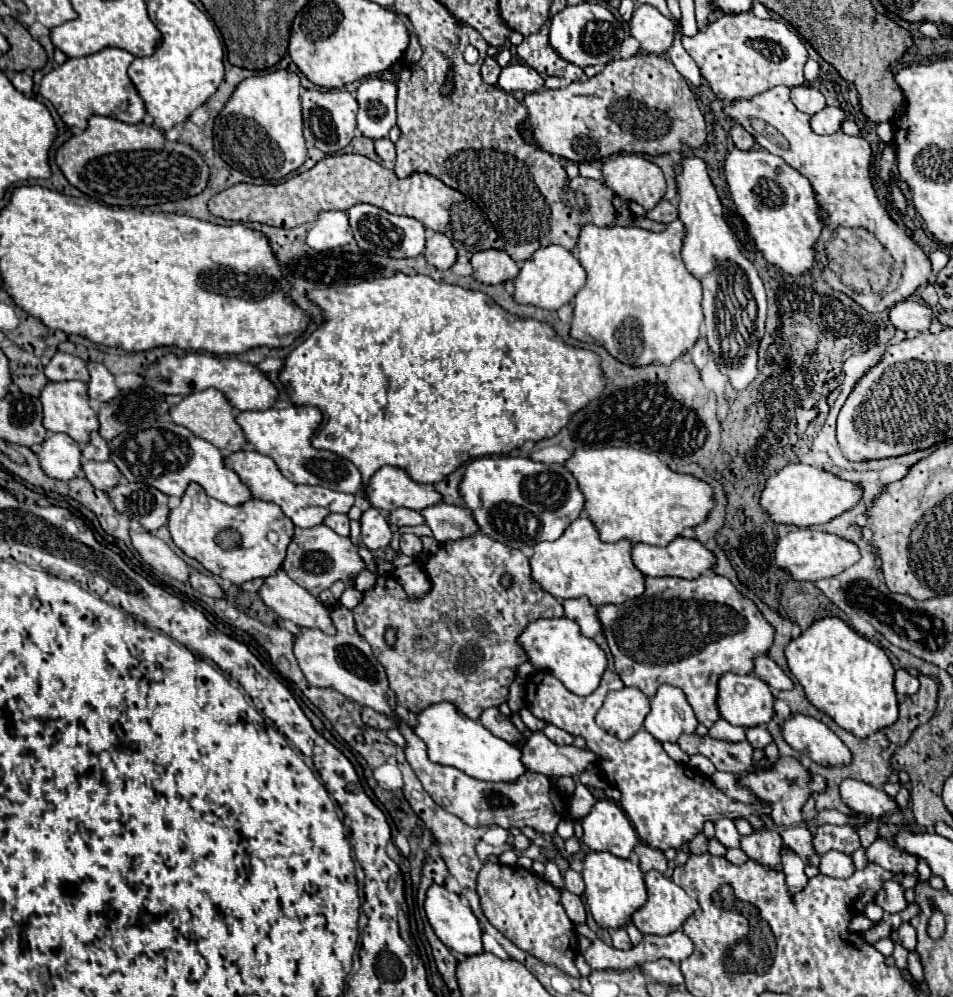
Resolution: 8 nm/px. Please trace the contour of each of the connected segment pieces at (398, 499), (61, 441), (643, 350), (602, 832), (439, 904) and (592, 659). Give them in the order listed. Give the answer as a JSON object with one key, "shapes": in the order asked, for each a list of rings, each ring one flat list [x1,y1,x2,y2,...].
{"shapes":[[[382,467,368,485,366,497,372,507,380,511,392,511,398,507,410,507,422,511,442,501,440,493,430,485,414,483,406,469]],[[48,433,38,457,44,473,52,479,70,481,82,471,82,449,66,433]],[[680,219,666,225,664,231,648,231,636,225,620,227,598,227,584,225,578,237,578,259,588,273,586,285,574,297,574,321,572,321,572,337,584,343,598,343,606,347,618,361,628,365,646,365,648,361,670,365,678,359,686,349,690,349,700,337,702,315,702,285,700,281,688,273,680,249,682,249,684,225]],[[598,799,582,819,582,843,592,851,610,851,628,857,638,843,638,835,622,807,612,799]],[[432,885,426,893,426,901,424,901,424,909,428,915,428,921,434,929,434,933,438,935,438,939,450,947,454,953,462,953,466,957,470,955,480,955,484,953,484,945,482,945,482,927,476,919,476,915,472,913,470,905,456,893,450,893,446,887,440,885]],[[568,617,558,619,538,619,520,635,520,645,524,645,530,663,536,669,550,671,554,677,558,677,568,691,576,695,590,695,600,685,600,679,608,667,606,653,598,647,594,639,588,639,580,633,580,627,576,621]]]}

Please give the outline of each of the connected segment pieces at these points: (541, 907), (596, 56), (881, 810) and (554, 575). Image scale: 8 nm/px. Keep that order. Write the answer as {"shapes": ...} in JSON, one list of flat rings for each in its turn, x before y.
{"shapes":[[[488,861,478,873,478,895,490,923,498,927,514,945,544,963,560,967,572,977,580,977,574,965,574,957,578,953,578,933,560,903,558,887,520,865,510,867]],[[582,1,578,5,566,5,560,13,552,17,550,45,566,61,586,67,586,65,606,65,620,53,620,43,626,37,626,25,608,7,598,1]],[[844,779,840,785,840,795,850,809,868,817,886,817,898,811,898,803,894,801,894,797,864,781]],[[586,515,576,519,560,539,538,543,530,557,530,567,534,581,556,599,578,599,588,595,592,605,600,607,606,603,620,605,644,593,644,575,632,563,632,541,604,543,596,525]]]}

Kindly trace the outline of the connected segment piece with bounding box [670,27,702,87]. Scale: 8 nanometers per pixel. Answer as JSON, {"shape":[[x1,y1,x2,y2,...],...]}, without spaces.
{"shape":[[680,27,676,29,676,41,670,49,670,59,676,65,676,69,688,79,690,85,694,85,694,87,702,85,702,75,700,75,700,69,698,69,696,61,692,61,692,57,686,53,686,49,680,43]]}

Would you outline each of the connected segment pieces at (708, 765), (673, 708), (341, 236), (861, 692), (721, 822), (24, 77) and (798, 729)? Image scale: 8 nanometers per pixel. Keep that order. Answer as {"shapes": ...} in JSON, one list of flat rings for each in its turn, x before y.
{"shapes":[[[692,755,692,757,690,757,690,761,688,761,688,767,696,769,696,773,706,775,706,777,710,777,710,775,716,771,716,767,712,765,712,761,710,761,710,759,706,759,704,755]],[[662,685,652,699,652,711,644,721,644,729,660,743,678,741,682,733,694,733,698,719,682,689]],[[326,211,320,213,312,229,308,231,308,245,316,251,328,251,350,243,352,229,348,223,348,215,344,211]],[[824,617,814,621,800,637,792,639,786,645,786,659,792,675,802,683,806,697,828,713,840,727,852,731,856,737,868,737,876,729,890,725,898,717,898,697,894,689,894,665,884,653,882,647,858,635,846,621,840,617]],[[722,817,716,821,716,839,724,845,724,847,740,847,740,833,736,831,734,821,730,821,728,817]],[[14,73,14,75,12,75,12,85,14,85,20,93,24,93,26,97,32,97,34,81,32,81,32,77,30,77,28,73]],[[794,713,788,719,782,719,780,731,792,749,808,755,816,763,848,765,852,759,848,747,840,741,840,737,822,721,810,715]]]}

